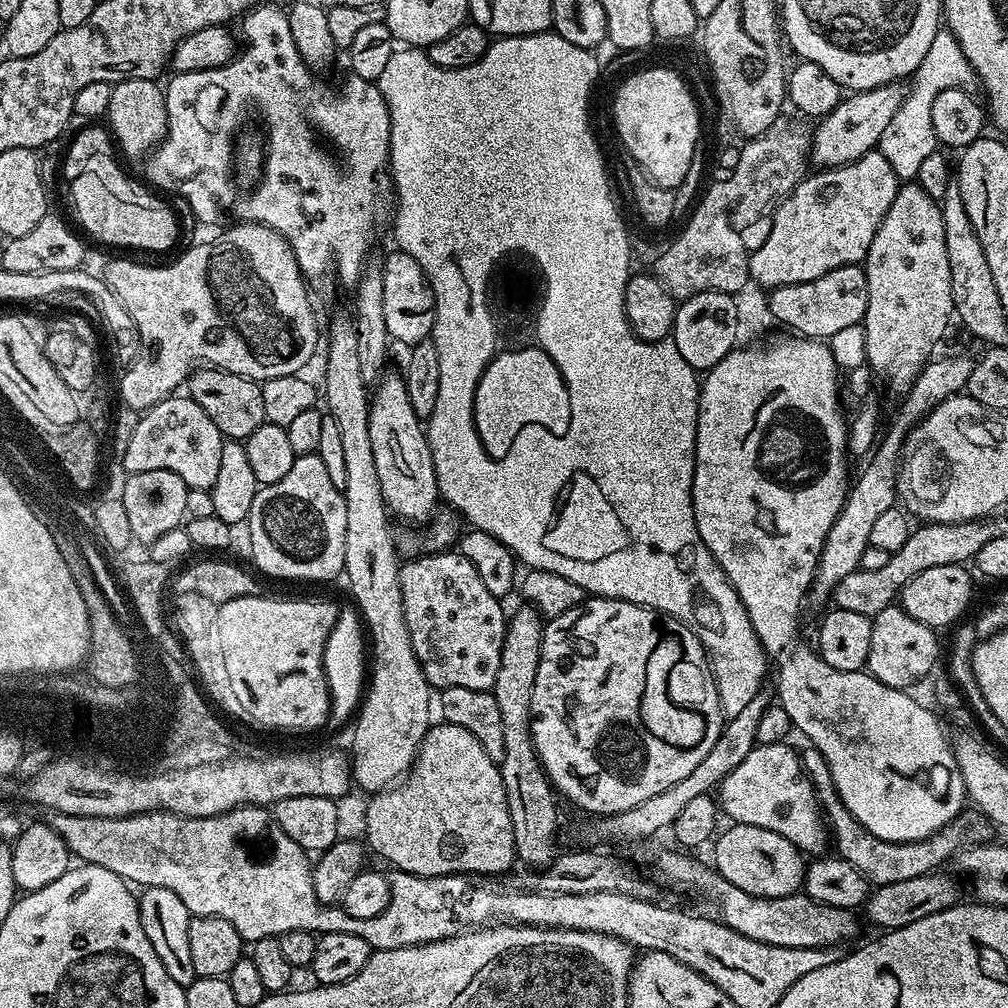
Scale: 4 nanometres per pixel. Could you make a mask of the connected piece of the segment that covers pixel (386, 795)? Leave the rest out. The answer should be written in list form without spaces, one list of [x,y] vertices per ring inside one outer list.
[[[436,722],[429,727],[424,741],[420,744],[420,751],[416,754],[416,760],[408,769],[406,775],[395,786],[389,786],[382,792],[375,793],[371,797],[368,809],[364,812],[364,832],[368,835],[366,844],[373,852],[376,851],[388,864],[393,864],[393,869],[408,872],[411,876],[454,876],[457,874],[475,874],[480,878],[492,878],[499,872],[504,872],[513,863],[517,863],[516,847],[514,846],[514,826],[510,826],[510,810],[506,806],[506,786],[502,782],[500,766],[492,761],[490,754],[482,750],[478,738],[470,734],[470,730],[462,730],[462,726]]]

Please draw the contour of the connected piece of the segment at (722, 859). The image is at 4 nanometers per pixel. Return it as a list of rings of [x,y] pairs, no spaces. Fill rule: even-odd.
[[[732,824],[723,832],[724,829],[714,840],[714,845],[716,844],[714,867],[717,872],[722,874],[722,878],[726,878],[726,882],[738,886],[738,890],[746,890],[746,894],[762,898],[794,896],[803,889],[805,857],[790,842],[786,842],[786,838],[782,838],[782,834],[774,834],[774,830],[762,830],[758,826],[749,824]]]

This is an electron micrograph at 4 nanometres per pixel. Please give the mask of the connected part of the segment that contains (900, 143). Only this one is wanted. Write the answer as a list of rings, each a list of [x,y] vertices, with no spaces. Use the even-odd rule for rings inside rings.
[[[941,28],[936,32],[922,62],[913,72],[911,90],[907,91],[897,113],[890,119],[889,126],[884,129],[880,138],[878,151],[890,162],[897,177],[914,178],[918,174],[918,166],[922,166],[922,158],[926,158],[926,154],[937,151],[938,141],[931,121],[934,98],[946,89],[969,90],[968,76],[970,77],[968,59],[962,54],[960,43],[951,31]]]

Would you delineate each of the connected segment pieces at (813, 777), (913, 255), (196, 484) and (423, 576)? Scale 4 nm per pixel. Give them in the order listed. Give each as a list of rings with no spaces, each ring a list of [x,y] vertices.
[[[808,746],[805,749],[802,752],[804,772],[814,786],[817,800],[820,801],[822,815],[830,829],[831,839],[834,841],[835,855],[850,862],[850,866],[854,866],[854,870],[858,870],[868,879],[869,885],[879,886],[890,882],[902,882],[906,878],[918,878],[935,873],[939,869],[936,867],[948,855],[949,859],[965,843],[963,840],[967,836],[983,837],[980,835],[990,828],[989,821],[979,814],[971,814],[972,816],[961,814],[948,827],[936,832],[930,838],[918,842],[899,844],[898,842],[886,842],[882,838],[874,838],[874,834],[870,834],[870,830],[863,828],[858,822],[858,818],[854,818],[854,814],[850,814],[850,810],[846,810],[842,798],[836,792],[826,758],[822,758],[822,754],[817,748]]]
[[[904,182],[897,187],[894,202],[890,202],[890,210],[886,210],[886,218],[882,218],[878,234],[874,234],[874,242],[870,242],[870,250],[862,267],[866,274],[866,286],[870,290],[862,321],[863,359],[872,369],[875,379],[884,383],[884,388],[890,395],[903,398],[914,386],[920,369],[936,352],[936,343],[947,334],[948,323],[954,320],[950,262],[946,258],[946,230],[942,230],[942,214],[938,201],[930,198],[930,194],[926,194],[920,184]]]
[[[170,394],[139,417],[134,434],[127,443],[122,465],[128,474],[170,470],[178,474],[178,478],[182,478],[189,488],[210,490],[214,486],[214,478],[218,478],[218,465],[226,440],[198,402],[188,394],[180,395]]]
[[[456,550],[408,558],[400,566],[400,593],[406,626],[410,630],[410,642],[429,685],[436,690],[450,686],[467,686],[470,690],[483,692],[495,689],[498,666],[502,662],[506,612],[504,616],[501,597],[486,590],[482,578],[478,578],[478,570],[474,570],[474,566]]]

